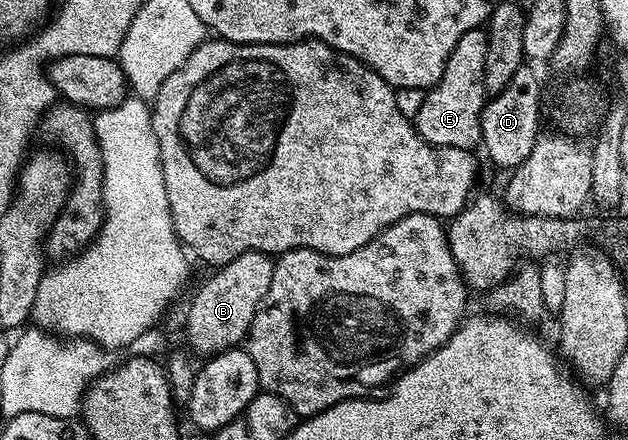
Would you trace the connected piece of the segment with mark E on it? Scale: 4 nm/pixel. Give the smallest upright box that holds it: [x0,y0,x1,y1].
[415,27,487,149]

